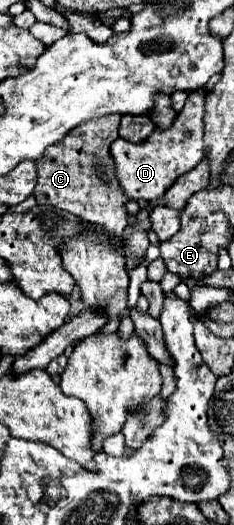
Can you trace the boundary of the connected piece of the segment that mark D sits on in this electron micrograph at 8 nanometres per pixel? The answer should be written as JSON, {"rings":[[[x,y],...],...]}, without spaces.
{"rings":[[[197,89],[197,93],[191,93],[187,97],[185,107],[175,117],[169,129],[155,129],[143,143],[131,143],[121,137],[113,141],[111,153],[113,159],[117,161],[117,175],[121,187],[125,189],[125,195],[129,195],[135,201],[161,199],[165,189],[169,189],[169,185],[173,185],[173,181],[177,181],[181,173],[187,173],[189,169],[201,163],[205,155],[203,115],[205,115],[205,91]]]}

